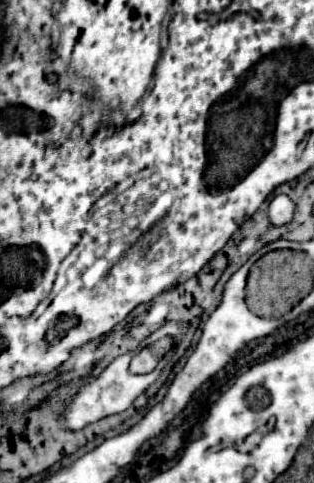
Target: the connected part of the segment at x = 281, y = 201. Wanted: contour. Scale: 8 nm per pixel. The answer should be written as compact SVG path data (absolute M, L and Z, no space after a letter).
M279 194L271 200L271 204L269 204L271 226L289 224L293 220L293 214L295 214L295 204L285 194Z

